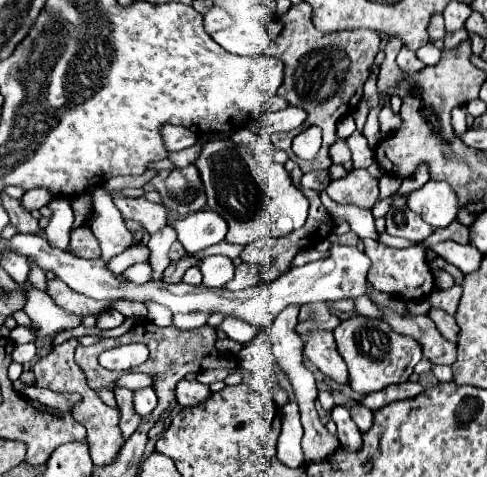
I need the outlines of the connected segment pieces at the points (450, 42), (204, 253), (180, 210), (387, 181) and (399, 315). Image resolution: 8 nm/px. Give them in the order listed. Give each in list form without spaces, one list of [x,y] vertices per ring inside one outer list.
[[[458,29],[458,31],[454,31],[454,33],[446,33],[446,37],[444,37],[444,47],[446,47],[446,49],[454,49],[454,47],[458,47],[464,39],[468,39],[466,29]]]
[[[220,241],[220,243],[216,243],[216,245],[212,245],[189,256],[203,259],[211,255],[226,255],[226,257],[230,257],[230,259],[236,259],[236,257],[240,255],[240,251],[242,251],[242,245],[234,245],[234,243],[228,243],[228,241]]]
[[[188,165],[186,169],[182,169],[182,177],[184,177],[182,189],[170,191],[166,187],[166,177],[170,173],[172,171],[158,171],[158,175],[152,177],[152,181],[150,181],[156,187],[156,191],[162,195],[164,205],[172,207],[180,217],[202,211],[206,207],[206,197],[204,197],[204,185],[202,185],[202,179],[200,179],[196,167]]]
[[[384,175],[384,177],[380,177],[378,185],[380,185],[380,197],[378,197],[378,201],[382,201],[382,199],[394,195],[400,189],[402,179],[396,179],[394,175]]]
[[[368,285],[370,299],[378,305],[378,309],[384,313],[388,325],[402,335],[408,335],[416,339],[422,345],[424,357],[430,359],[434,365],[452,365],[456,361],[456,345],[446,341],[440,331],[436,329],[434,321],[428,315],[422,317],[406,317],[404,301],[394,301],[388,293],[380,293]]]

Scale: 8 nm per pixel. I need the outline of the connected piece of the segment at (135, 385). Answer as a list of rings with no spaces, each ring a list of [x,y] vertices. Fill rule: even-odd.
[[[122,373],[118,387],[128,387],[132,391],[138,391],[140,387],[148,387],[154,383],[154,375],[146,375],[146,373]]]

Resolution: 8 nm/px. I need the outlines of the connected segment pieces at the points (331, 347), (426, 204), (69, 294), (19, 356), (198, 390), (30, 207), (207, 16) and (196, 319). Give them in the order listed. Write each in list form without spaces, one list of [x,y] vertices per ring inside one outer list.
[[[314,331],[302,337],[304,339],[304,355],[332,381],[340,385],[348,385],[348,367],[342,355],[336,351],[336,341],[330,331]]]
[[[428,181],[422,189],[410,193],[408,205],[432,227],[448,227],[458,219],[460,213],[456,193],[444,181]]]
[[[60,279],[48,281],[46,291],[48,291],[48,295],[56,301],[56,305],[60,305],[62,309],[72,311],[72,313],[76,313],[76,315],[82,315],[82,317],[86,317],[86,315],[98,315],[100,311],[104,311],[104,309],[108,309],[112,303],[116,303],[116,299],[114,299],[114,301],[88,299],[86,295],[80,295],[80,293],[72,291],[72,289],[70,289],[64,281],[60,281]]]
[[[32,343],[16,345],[14,347],[14,353],[12,353],[12,357],[14,357],[16,363],[28,363],[28,361],[34,359],[34,355],[36,355],[36,347]]]
[[[182,379],[176,387],[176,399],[182,407],[192,407],[192,405],[200,405],[202,401],[206,401],[212,395],[208,385],[202,385],[198,381],[186,381]]]
[[[30,189],[28,193],[24,193],[22,197],[22,205],[26,211],[34,211],[34,209],[42,209],[50,203],[50,197],[54,197],[52,193],[44,191],[44,189]]]
[[[212,5],[206,13],[204,13],[204,29],[212,35],[214,31],[220,31],[224,27],[230,25],[230,15],[218,7],[218,5]]]
[[[204,312],[175,314],[174,325],[176,325],[178,329],[182,329],[182,331],[188,331],[188,329],[196,329],[196,327],[202,327],[202,325],[206,325],[206,321],[208,321],[208,317],[210,317],[211,314],[212,313]]]

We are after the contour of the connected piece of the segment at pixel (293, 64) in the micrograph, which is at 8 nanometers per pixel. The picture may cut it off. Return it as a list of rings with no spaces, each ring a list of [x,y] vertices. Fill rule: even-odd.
[[[308,3],[292,5],[288,13],[280,15],[282,31],[276,39],[276,47],[268,53],[282,59],[286,63],[284,85],[278,89],[278,95],[288,101],[288,105],[302,107],[308,111],[308,119],[300,129],[288,133],[272,135],[276,147],[286,151],[298,167],[308,173],[316,169],[328,169],[332,165],[328,157],[328,147],[336,139],[336,123],[354,111],[358,101],[362,99],[362,87],[368,79],[368,67],[372,65],[376,53],[380,51],[380,35],[372,29],[356,29],[356,31],[332,31],[322,33],[312,27],[312,7]],[[316,125],[322,129],[322,147],[318,155],[310,161],[304,161],[292,151],[292,137],[296,137],[302,129]]]

